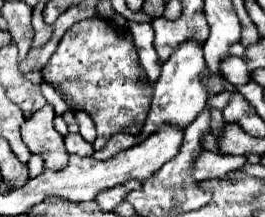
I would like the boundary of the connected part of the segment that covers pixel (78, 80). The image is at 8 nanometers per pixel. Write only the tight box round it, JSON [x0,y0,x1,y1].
[42,18,154,150]

